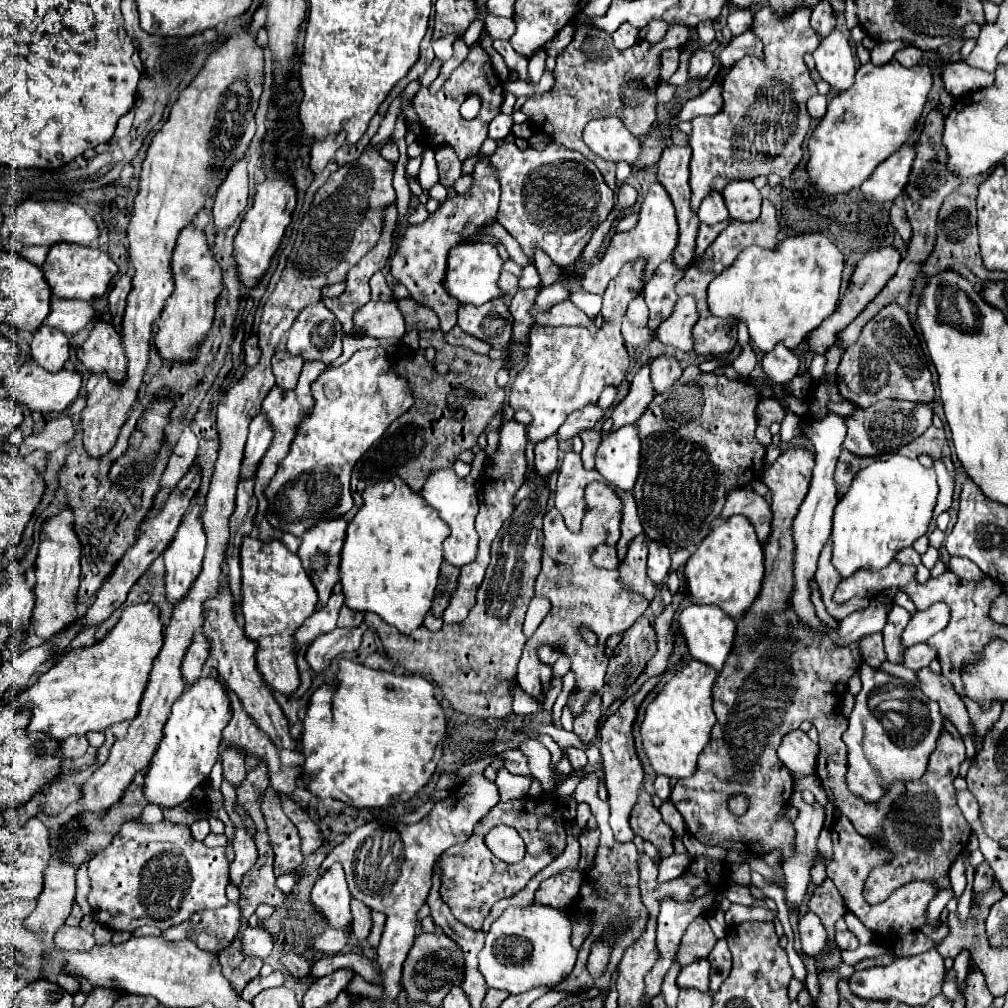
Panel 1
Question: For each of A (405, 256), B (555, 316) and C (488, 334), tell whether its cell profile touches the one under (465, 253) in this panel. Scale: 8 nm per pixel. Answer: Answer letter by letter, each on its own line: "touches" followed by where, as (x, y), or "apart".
A: touches (446, 272)
B: apart
C: touches (484, 302)

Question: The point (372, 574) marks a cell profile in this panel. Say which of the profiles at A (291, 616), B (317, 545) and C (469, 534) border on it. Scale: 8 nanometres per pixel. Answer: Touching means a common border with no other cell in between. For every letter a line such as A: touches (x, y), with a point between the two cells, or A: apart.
A: apart
B: touches (341, 550)
C: touches (441, 520)

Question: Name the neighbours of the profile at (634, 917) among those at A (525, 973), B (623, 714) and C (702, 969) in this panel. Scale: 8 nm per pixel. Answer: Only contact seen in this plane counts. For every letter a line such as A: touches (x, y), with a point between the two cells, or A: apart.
A: touches (575, 961)
B: touches (611, 827)
C: apart

